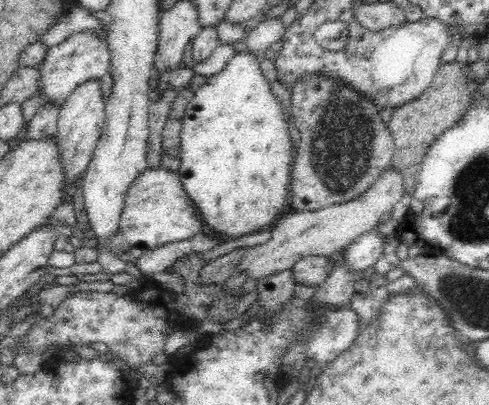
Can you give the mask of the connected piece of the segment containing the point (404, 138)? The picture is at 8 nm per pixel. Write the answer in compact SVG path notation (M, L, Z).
M450 61L441 64L430 86L420 96L395 107L392 118L387 122L388 131L395 141L391 167L404 174L404 191L414 193L416 173L419 164L426 157L428 148L446 130L452 129L461 119L464 110L470 104L473 82L467 76L467 64Z

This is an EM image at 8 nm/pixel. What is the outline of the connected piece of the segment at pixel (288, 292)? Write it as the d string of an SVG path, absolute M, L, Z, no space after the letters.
M291 268L278 270L259 281L256 288L257 300L260 302L259 310L265 312L267 316L280 310L280 306L292 298L296 286L292 271Z

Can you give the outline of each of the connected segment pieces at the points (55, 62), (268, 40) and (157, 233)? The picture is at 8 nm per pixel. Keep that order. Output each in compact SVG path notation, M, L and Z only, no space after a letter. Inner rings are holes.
M102 22L101 32L96 30L81 30L66 37L64 41L50 47L45 59L39 66L41 77L39 92L44 94L44 102L55 102L59 107L72 90L88 79L101 79L111 65L111 54L107 43L107 24Z
M281 16L267 17L251 31L248 31L243 47L251 50L251 52L262 59L264 49L282 40L287 28L288 26L284 25Z
M163 165L149 167L128 188L118 232L107 242L110 251L124 262L136 262L146 250L190 238L206 229L194 201L186 193L179 169L167 169Z

